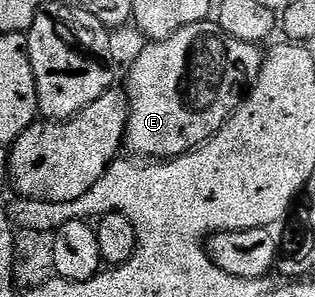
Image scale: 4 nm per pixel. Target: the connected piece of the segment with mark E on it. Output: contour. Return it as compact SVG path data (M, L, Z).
M211 19L203 20L197 24L190 26L182 26L182 30L178 30L174 34L170 34L170 38L165 40L154 40L145 43L145 48L136 56L136 61L132 64L132 69L128 72L128 84L126 83L126 95L128 97L128 129L124 135L126 148L128 148L133 157L151 158L153 160L172 160L175 156L181 156L187 152L193 152L199 144L205 144L212 138L218 129L226 123L232 116L232 113L240 107L240 101L245 95L246 89L249 87L250 81L260 72L262 63L262 52L259 47L250 42L242 42L238 38L230 38L230 34L223 32L219 23L213 22Z

